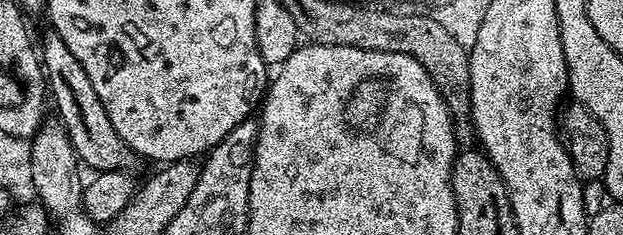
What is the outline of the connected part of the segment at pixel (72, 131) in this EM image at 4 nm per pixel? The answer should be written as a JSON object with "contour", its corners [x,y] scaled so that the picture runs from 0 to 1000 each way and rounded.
{"contour":[[[71,128],[69,200],[66,183],[66,264],[72,306],[79,421],[95,468],[93,502],[108,553],[111,600],[117,617],[127,689],[135,715],[148,711],[148,732],[194,728],[202,732],[220,689],[220,664],[207,617],[181,549],[181,515],[175,515],[175,481],[169,481],[169,447],[162,447],[162,413],[149,379],[143,328],[136,328],[136,294],[130,294],[130,260],[111,226],[111,191],[98,174],[90,132]]]}

